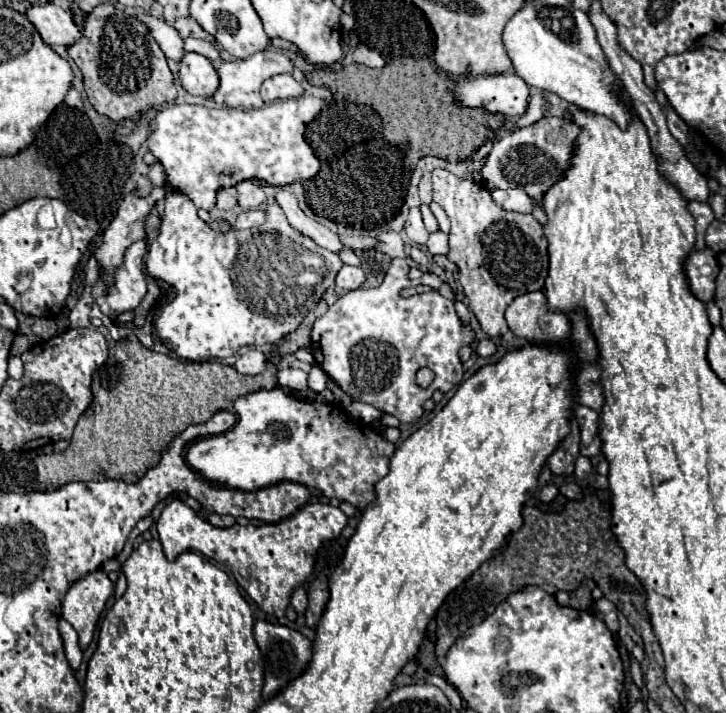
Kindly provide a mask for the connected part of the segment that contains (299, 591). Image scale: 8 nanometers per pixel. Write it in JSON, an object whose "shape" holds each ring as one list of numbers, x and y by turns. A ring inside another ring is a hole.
{"shape":[[300,585,300,587,296,587,294,593,292,593,292,607,296,609,296,613,304,613,306,603,308,603,308,599,306,599,306,589]]}

